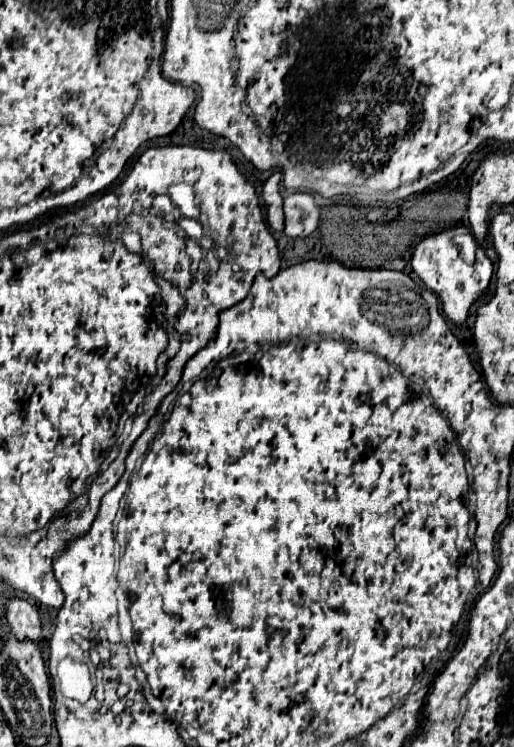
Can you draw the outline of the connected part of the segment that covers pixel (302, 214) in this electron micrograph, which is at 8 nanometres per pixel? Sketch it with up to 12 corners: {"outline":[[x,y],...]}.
{"outline":[[312,194],[284,200],[286,236],[306,238],[318,228]]}

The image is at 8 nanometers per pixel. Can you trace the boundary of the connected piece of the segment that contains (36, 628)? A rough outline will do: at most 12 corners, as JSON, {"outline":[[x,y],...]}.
{"outline":[[12,598],[6,618],[18,640],[42,640],[38,612]]}

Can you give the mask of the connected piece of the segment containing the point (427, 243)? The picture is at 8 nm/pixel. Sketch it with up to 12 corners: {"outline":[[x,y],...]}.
{"outline":[[466,226],[426,236],[412,268],[442,300],[452,324],[466,324],[486,296],[494,268],[480,246],[464,264],[454,242]]}

